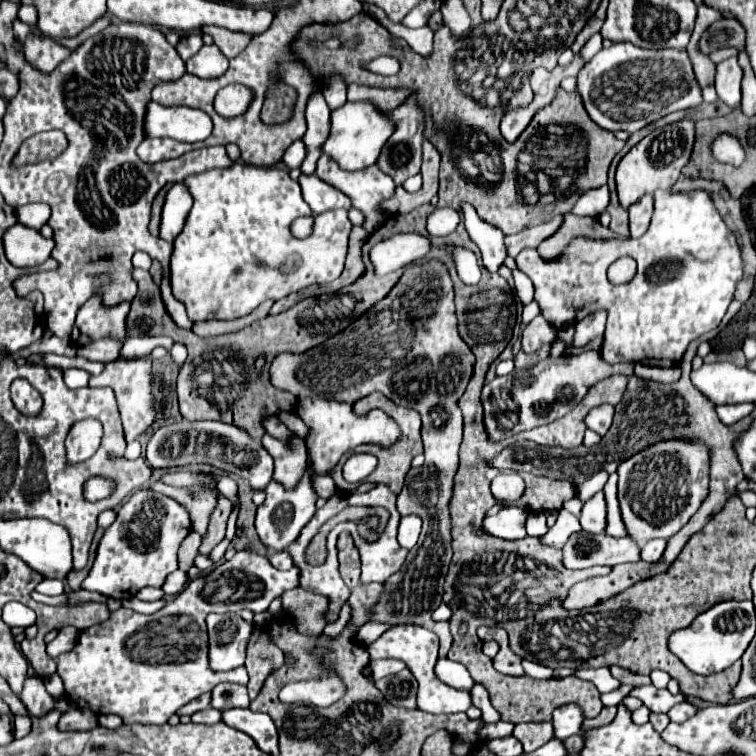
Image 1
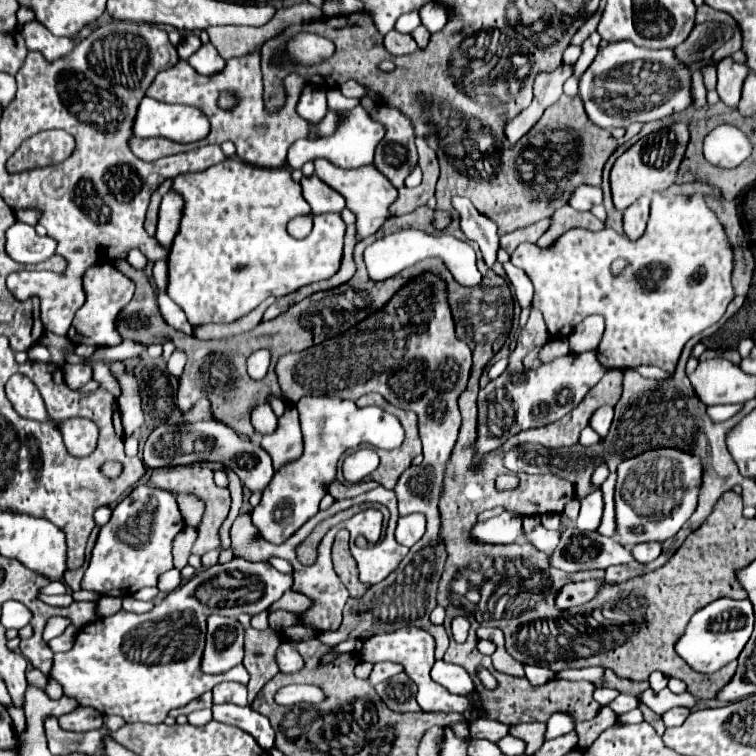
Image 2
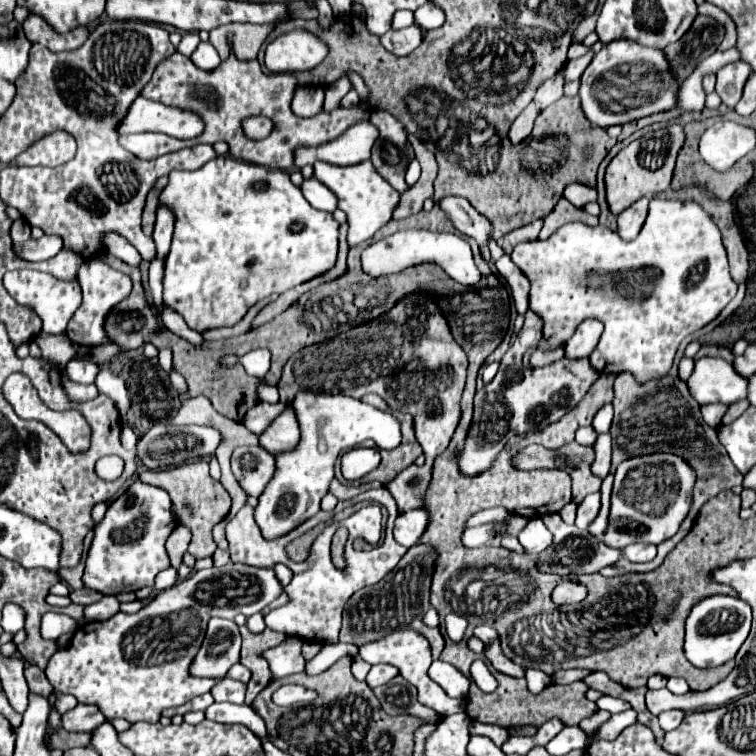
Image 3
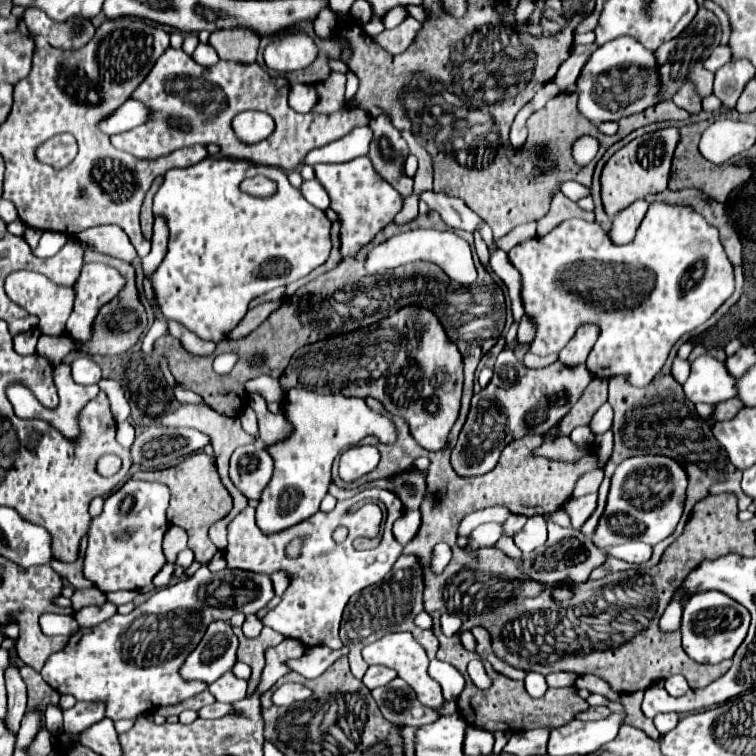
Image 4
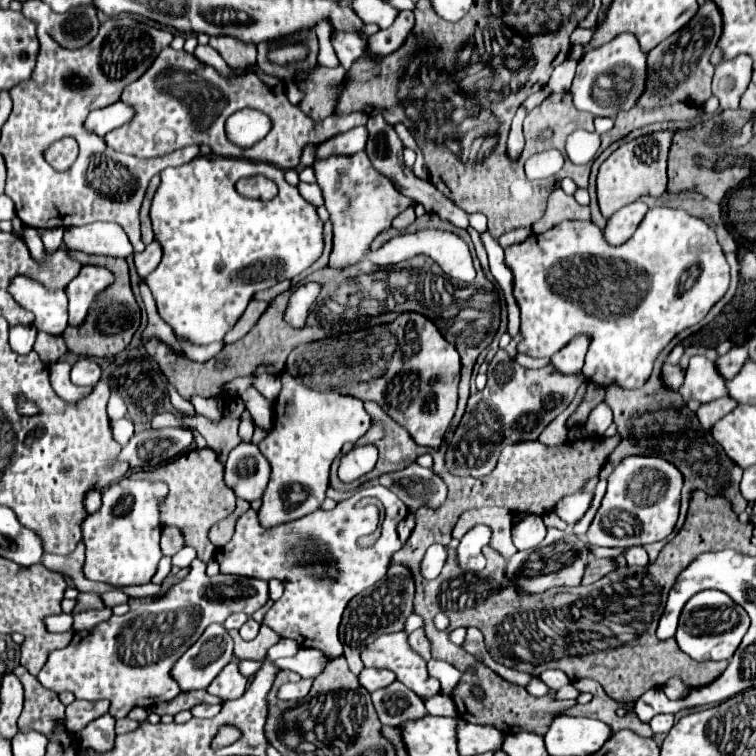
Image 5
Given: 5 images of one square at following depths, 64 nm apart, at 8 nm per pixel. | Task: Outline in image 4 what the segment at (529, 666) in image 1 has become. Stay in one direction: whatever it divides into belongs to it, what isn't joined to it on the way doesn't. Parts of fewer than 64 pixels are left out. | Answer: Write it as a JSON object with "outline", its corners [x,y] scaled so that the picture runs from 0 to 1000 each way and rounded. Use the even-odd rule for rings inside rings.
{"outline":[[[701,889],[701,892],[696,894],[693,902],[696,902],[696,913],[698,913],[698,918],[706,921],[706,923],[717,923],[717,918],[725,913],[720,894],[712,892],[712,889]]]}

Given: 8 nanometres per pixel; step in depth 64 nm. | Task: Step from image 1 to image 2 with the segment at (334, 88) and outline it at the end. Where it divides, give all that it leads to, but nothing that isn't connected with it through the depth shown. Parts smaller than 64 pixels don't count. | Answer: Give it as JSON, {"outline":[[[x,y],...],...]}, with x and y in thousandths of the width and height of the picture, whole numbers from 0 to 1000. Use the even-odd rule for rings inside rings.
{"outline":[[[434,119],[434,132],[439,130],[439,140],[452,148],[452,146],[466,146],[474,140],[474,130],[458,130],[447,119]]]}

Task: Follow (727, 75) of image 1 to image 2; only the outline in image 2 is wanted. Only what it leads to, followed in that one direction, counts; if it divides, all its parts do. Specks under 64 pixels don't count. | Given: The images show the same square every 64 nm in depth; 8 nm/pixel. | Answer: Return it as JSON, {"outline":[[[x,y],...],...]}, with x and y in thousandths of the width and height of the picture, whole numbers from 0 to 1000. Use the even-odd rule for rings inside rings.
{"outline":[[[958,77],[952,85],[950,85],[950,124],[952,124],[952,132],[966,140],[966,143],[974,143],[976,135],[979,135],[979,122],[981,122],[981,111],[989,101],[989,87],[987,85],[976,85],[966,77]]]}

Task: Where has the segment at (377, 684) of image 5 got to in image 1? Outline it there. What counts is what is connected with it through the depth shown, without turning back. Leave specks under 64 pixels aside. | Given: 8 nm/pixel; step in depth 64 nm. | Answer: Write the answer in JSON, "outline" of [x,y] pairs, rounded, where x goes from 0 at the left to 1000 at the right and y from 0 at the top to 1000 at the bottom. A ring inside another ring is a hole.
{"outline":[[[495,873],[495,876],[489,876],[489,881],[492,881],[495,902],[500,902],[508,894],[519,894],[519,892],[529,889],[532,884],[537,884],[537,878],[532,878],[532,873]]]}

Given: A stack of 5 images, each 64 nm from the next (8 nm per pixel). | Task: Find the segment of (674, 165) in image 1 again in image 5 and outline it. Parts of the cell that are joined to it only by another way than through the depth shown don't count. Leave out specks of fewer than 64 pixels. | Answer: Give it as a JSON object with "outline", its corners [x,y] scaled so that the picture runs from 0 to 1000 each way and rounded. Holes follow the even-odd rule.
{"outline":[[[884,172],[865,175],[852,183],[841,183],[831,190],[823,190],[796,214],[788,235],[788,259],[799,288],[807,288],[812,278],[836,270],[849,259],[876,259],[881,254],[881,209],[886,185],[889,175]],[[849,190],[852,190],[852,214],[849,214]]]}

